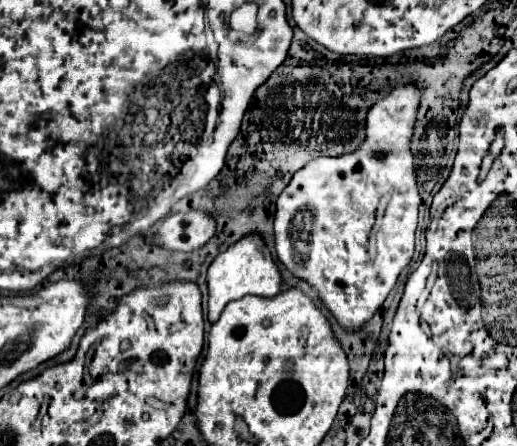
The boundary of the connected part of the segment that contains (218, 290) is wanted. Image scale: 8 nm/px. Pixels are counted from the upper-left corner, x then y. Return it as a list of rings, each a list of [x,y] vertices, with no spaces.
[[[258,232],[248,234],[234,242],[226,252],[218,254],[208,268],[208,318],[210,322],[216,322],[230,300],[238,300],[246,294],[276,296],[280,292],[280,286],[282,276],[264,238]]]

